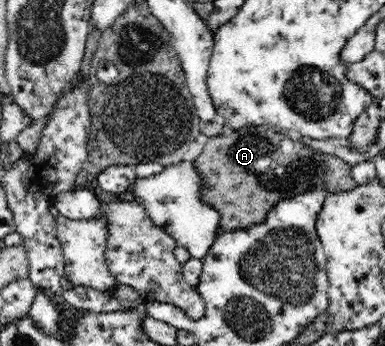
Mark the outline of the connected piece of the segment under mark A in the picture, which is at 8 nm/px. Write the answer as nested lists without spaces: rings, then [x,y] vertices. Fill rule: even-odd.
[[[260,127],[240,128],[230,136],[210,136],[204,149],[195,159],[196,167],[202,172],[204,194],[202,197],[218,209],[222,220],[218,232],[247,229],[251,224],[263,223],[268,211],[282,199],[304,194],[312,188],[323,188],[325,194],[334,194],[356,187],[351,175],[351,166],[335,155],[323,154],[310,149],[295,136]]]

